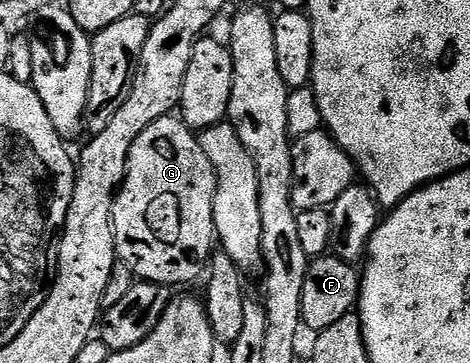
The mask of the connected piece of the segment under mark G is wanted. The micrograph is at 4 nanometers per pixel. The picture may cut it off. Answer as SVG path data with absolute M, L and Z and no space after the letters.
M177 116L161 117L139 135L136 143L132 143L132 151L126 160L126 178L114 198L112 224L117 260L132 270L135 278L155 281L157 285L175 287L185 281L194 281L198 276L201 278L216 245L215 195L216 175L212 163L208 163L208 155L204 155L200 147L195 130L189 129Z

